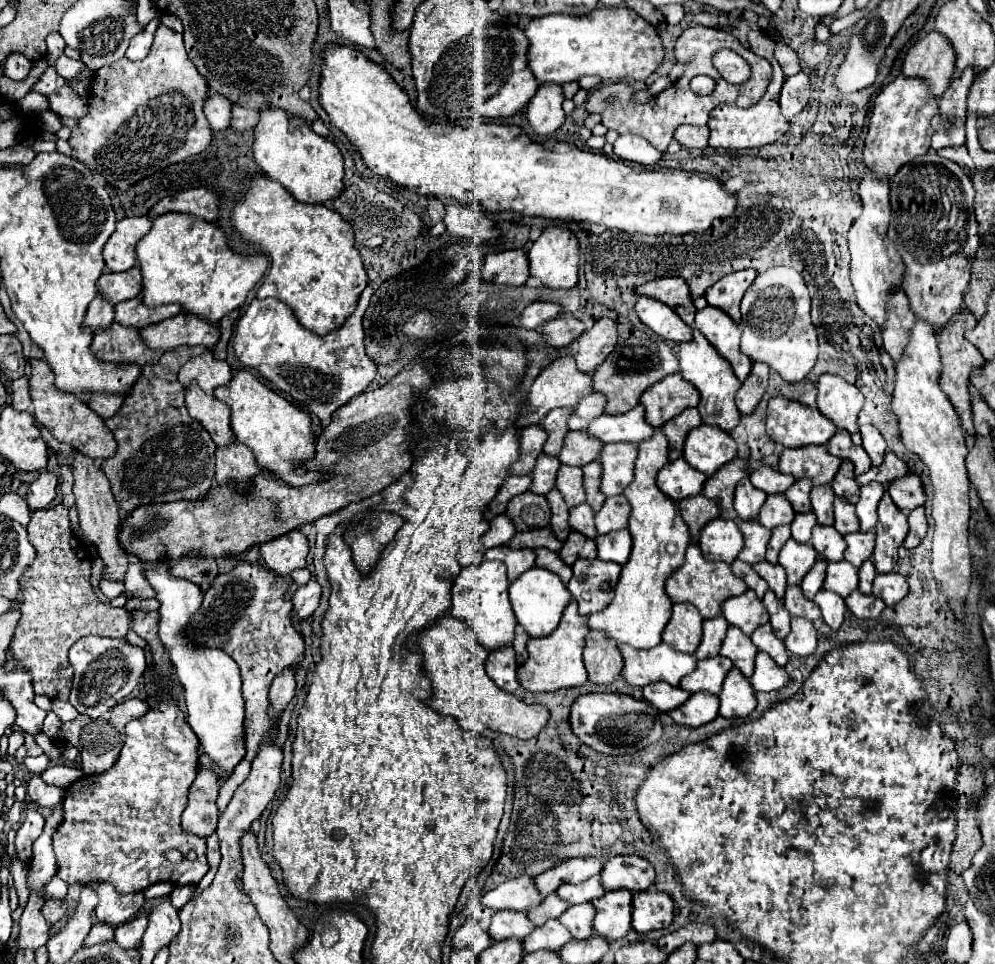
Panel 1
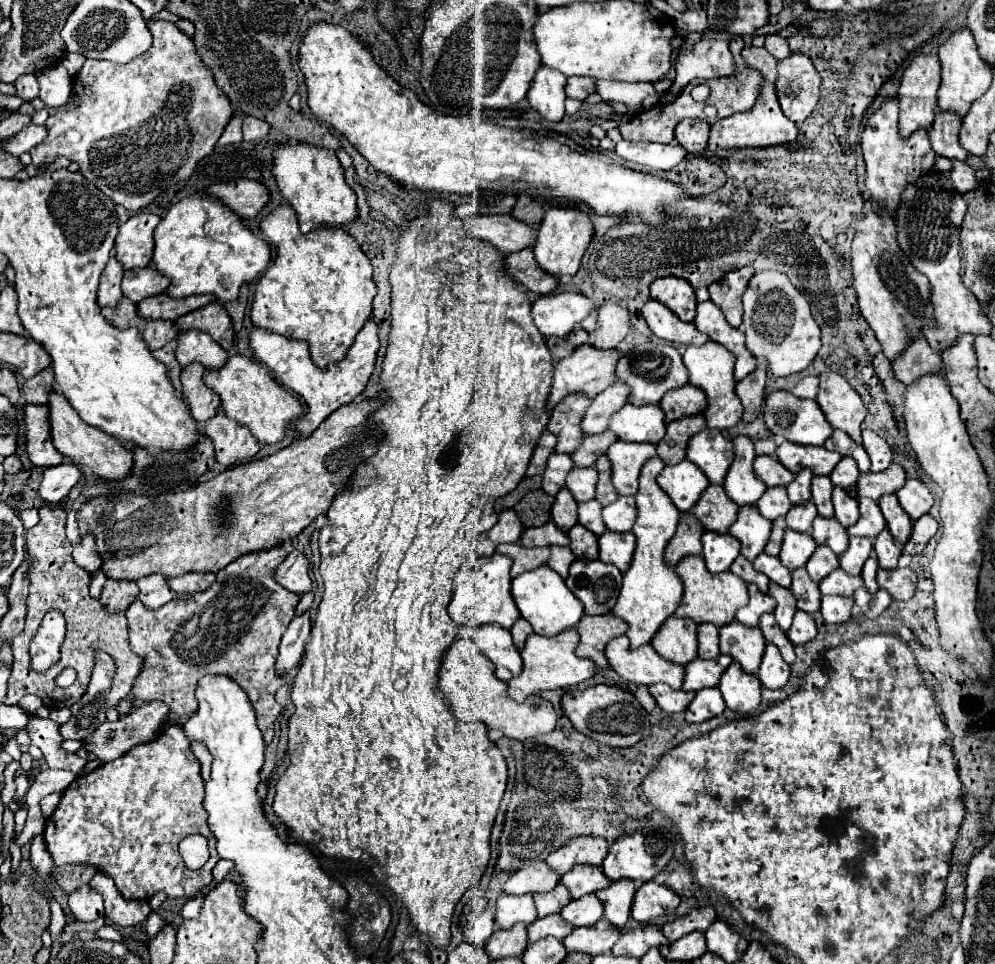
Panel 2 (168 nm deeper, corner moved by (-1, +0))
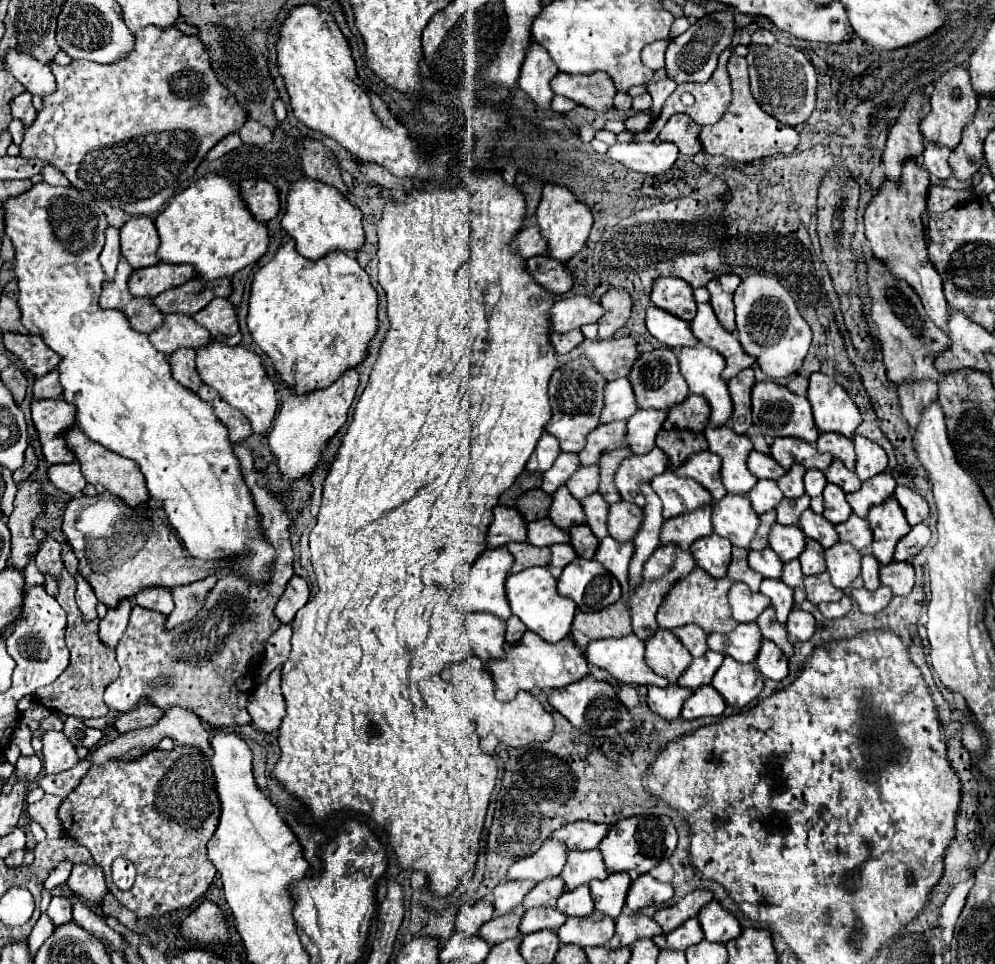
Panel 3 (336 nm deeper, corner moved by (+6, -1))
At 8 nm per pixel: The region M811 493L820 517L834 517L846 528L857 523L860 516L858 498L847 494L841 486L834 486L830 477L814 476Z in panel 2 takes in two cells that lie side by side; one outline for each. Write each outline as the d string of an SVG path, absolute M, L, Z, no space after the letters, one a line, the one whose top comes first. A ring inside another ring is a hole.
M814 476L811 480L812 501L815 502L820 517L834 517L833 489L834 485L828 476Z
M834 486L832 505L834 508L834 519L837 519L842 527L852 527L857 523L860 516L858 498L847 494L847 491L842 489L841 486Z

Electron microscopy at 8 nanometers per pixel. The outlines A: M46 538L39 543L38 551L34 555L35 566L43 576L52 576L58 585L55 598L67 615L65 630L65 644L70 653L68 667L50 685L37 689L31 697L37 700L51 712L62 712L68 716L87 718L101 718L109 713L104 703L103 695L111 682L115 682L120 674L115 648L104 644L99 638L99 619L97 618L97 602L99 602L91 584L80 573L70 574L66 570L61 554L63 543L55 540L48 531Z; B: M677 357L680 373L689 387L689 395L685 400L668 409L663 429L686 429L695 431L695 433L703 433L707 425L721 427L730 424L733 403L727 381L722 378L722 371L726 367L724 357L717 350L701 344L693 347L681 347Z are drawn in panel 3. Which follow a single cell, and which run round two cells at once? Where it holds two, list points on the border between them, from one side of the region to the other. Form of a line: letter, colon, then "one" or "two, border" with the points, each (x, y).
A: two, border (73, 575), (72, 577), (76, 584), (74, 593), (75, 604), (85, 619), (96, 617)
B: two, border (689, 393), (701, 395), (706, 400), (710, 410), (708, 416), (709, 424)

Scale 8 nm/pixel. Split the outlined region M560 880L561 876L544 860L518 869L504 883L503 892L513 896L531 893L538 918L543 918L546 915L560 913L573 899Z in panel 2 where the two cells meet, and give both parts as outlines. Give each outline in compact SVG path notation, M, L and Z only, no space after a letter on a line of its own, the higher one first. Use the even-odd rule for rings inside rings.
M546 860L518 869L503 886L508 895L521 896L524 893L550 891L560 883L561 876L549 867Z
M558 883L558 885L550 891L532 894L532 897L538 918L543 918L553 913L560 913L561 909L573 899L571 893L569 893L568 889L566 889L562 883Z

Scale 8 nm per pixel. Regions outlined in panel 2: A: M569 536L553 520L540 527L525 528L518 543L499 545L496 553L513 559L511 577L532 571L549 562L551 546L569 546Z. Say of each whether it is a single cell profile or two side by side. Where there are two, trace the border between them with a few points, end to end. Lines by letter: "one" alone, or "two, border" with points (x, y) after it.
A: two, border (518, 542), (528, 547), (549, 547)

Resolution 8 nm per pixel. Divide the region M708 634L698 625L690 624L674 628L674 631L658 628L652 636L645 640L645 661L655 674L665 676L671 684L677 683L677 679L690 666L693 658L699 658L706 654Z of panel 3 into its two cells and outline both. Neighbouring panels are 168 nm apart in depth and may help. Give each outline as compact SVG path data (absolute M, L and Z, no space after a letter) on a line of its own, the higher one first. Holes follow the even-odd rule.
M690 624L674 628L673 633L686 648L693 658L699 658L706 654L709 646L707 646L708 634L698 625Z
M658 628L645 640L645 661L655 674L665 676L671 684L690 666L693 657L673 631Z

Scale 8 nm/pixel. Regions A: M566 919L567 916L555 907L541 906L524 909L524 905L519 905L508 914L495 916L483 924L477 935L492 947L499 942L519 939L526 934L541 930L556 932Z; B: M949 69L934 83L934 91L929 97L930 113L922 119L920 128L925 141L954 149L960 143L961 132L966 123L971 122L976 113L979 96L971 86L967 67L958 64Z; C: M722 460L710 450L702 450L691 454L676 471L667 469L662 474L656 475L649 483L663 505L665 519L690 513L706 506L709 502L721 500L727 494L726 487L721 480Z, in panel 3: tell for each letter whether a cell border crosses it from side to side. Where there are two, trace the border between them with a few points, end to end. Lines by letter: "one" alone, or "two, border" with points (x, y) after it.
A: two, border (525, 909), (518, 924), (518, 931), (522, 935)
B: one
C: two, border (674, 472), (679, 476), (693, 478), (711, 495), (713, 500)

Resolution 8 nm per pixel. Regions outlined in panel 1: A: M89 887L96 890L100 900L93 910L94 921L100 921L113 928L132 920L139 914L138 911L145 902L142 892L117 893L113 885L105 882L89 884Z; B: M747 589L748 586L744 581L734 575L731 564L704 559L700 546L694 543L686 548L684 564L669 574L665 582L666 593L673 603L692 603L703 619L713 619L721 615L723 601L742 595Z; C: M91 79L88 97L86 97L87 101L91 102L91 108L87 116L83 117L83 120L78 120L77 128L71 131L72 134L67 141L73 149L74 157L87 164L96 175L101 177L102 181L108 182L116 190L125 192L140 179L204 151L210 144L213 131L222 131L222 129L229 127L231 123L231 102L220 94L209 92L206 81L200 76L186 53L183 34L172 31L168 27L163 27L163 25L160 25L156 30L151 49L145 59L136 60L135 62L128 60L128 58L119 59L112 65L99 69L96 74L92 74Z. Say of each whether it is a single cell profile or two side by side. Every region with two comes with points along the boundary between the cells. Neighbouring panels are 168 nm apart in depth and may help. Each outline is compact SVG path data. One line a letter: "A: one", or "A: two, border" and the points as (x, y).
A: one
B: one
C: two, border (209, 92), (202, 103), (202, 112), (213, 130)

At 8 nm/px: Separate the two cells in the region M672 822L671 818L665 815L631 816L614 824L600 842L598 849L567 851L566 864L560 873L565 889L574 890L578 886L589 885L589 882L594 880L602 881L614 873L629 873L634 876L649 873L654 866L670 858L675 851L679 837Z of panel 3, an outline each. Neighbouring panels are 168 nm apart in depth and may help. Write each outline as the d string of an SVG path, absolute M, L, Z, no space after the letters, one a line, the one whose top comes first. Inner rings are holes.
M639 814L614 824L597 849L602 853L605 870L609 874L629 873L640 876L649 873L662 860L670 858L679 838L672 822L671 818L665 815Z
M597 849L587 851L567 851L566 864L560 873L566 890L589 885L594 880L605 880L609 873L605 870L602 853Z

